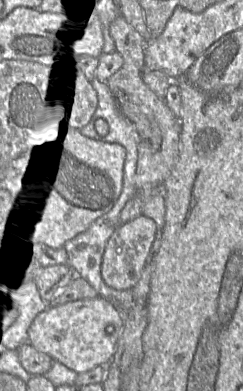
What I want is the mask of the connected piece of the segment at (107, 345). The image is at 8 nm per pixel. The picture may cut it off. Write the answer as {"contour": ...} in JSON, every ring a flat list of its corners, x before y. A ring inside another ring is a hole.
{"contour":[[103,297,81,299,63,305,47,306,26,331,26,344,45,353,76,373,107,366,117,347,124,319,119,309]]}

